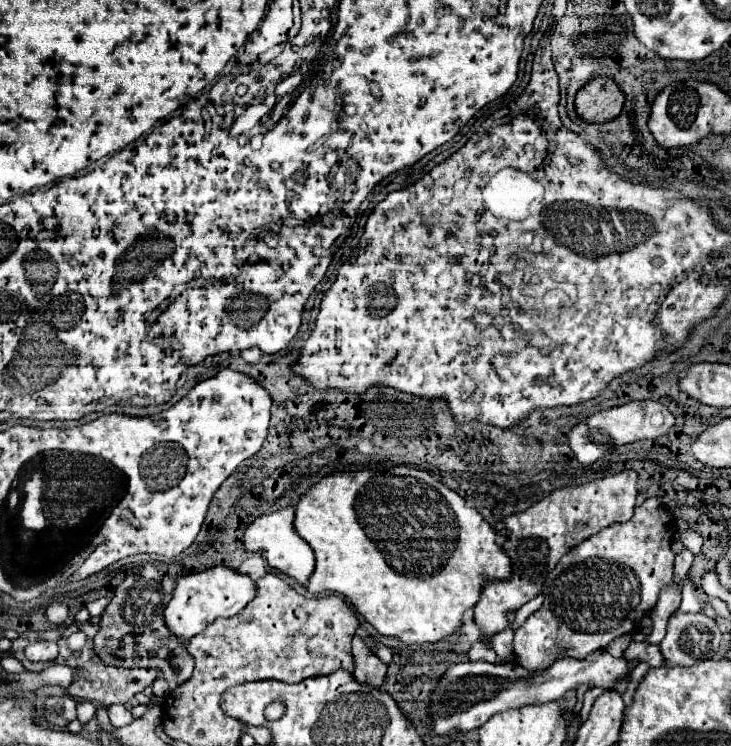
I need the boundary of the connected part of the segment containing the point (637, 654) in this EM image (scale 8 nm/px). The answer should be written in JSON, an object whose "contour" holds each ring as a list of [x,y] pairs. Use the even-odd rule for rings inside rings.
{"contour":[[[643,641],[631,643],[631,645],[625,649],[623,657],[625,657],[625,661],[629,661],[629,663],[633,663],[633,661],[637,661],[637,663],[649,663],[651,667],[661,667],[661,665],[665,665],[663,655],[659,653],[659,647],[657,647],[657,645],[643,643]]]}

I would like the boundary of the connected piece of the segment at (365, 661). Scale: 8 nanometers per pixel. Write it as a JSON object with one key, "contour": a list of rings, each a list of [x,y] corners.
{"contour":[[[353,637],[353,663],[355,679],[359,679],[361,683],[369,683],[373,687],[381,687],[387,673],[387,665],[375,653],[369,651],[361,637]]]}

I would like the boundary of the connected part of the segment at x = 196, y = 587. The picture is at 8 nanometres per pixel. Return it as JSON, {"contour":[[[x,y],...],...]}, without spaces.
{"contour":[[[217,565],[201,573],[181,575],[173,589],[173,597],[165,607],[165,621],[167,621],[167,627],[183,643],[189,643],[193,635],[201,633],[217,617],[237,615],[255,595],[257,595],[255,581],[249,575],[233,571],[231,567],[225,567],[225,565]]]}

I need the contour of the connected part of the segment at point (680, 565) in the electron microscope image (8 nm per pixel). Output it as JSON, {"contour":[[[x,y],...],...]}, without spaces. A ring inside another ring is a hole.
{"contour":[[[683,549],[683,551],[679,551],[679,553],[675,555],[675,577],[677,577],[677,583],[683,581],[685,573],[687,573],[689,567],[691,567],[691,563],[693,563],[693,553],[691,553],[691,551]]]}

